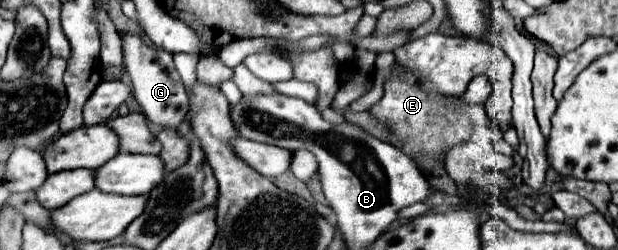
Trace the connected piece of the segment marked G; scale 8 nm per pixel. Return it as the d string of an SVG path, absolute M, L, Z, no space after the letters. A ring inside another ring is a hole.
M125 33L125 35L121 35L121 41L123 41L123 65L133 81L135 99L143 107L145 117L151 123L161 125L163 129L167 129L167 127L177 129L179 123L185 119L189 99L185 93L183 81L173 65L173 57L167 51L157 49L155 45L147 43L143 39L143 35L139 35L139 33Z

